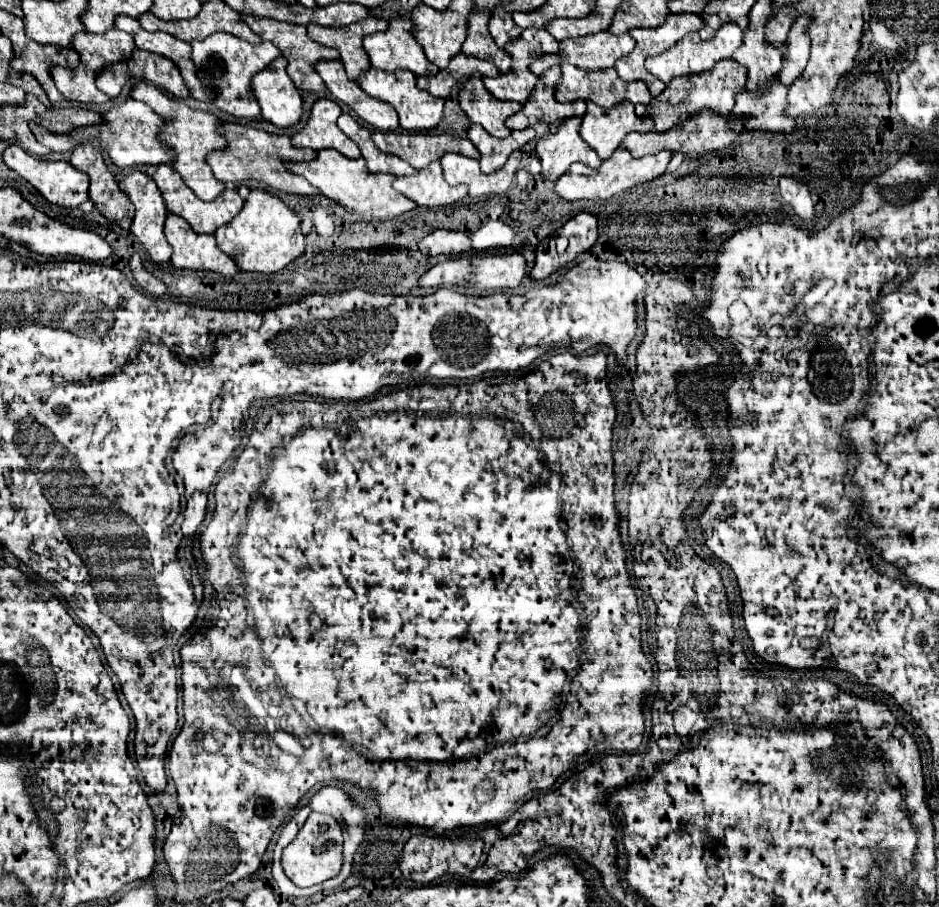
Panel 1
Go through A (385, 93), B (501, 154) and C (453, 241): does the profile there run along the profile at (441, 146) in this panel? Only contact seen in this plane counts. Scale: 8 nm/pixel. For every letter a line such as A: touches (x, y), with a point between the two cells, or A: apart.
A: touches (410, 131)
B: touches (474, 146)
C: apart

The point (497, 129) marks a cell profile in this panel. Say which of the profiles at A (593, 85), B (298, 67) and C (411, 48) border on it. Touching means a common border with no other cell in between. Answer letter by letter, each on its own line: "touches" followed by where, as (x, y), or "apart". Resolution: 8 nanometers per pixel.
A: apart
B: apart
C: apart

